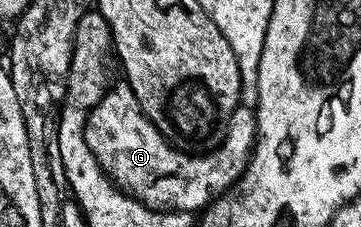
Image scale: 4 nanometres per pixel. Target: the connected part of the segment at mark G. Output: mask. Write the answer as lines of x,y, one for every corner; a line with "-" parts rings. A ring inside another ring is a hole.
118,84
103,93
86,113
82,134
98,166
119,189
151,209
201,211
223,192
224,186
233,185
241,177
258,136
258,124
251,106
238,104
230,116
224,139
215,149
205,155
191,156
167,141
166,136
148,120
129,85

